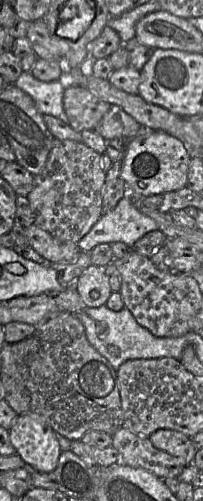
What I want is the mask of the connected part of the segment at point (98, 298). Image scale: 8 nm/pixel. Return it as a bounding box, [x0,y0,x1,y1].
[75,265,113,308]

